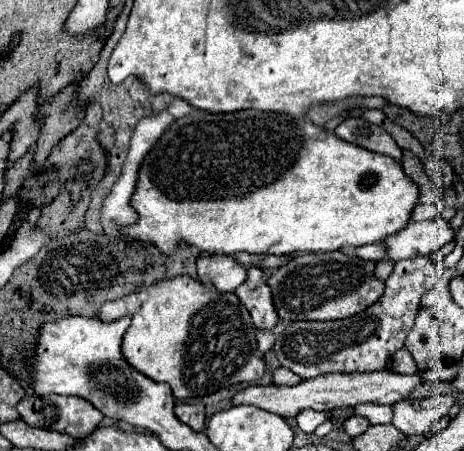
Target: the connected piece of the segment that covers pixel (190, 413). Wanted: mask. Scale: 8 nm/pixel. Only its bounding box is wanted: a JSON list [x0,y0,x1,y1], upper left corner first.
[175,404,205,432]

